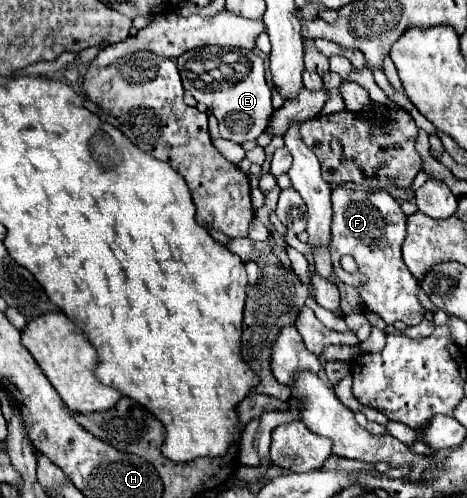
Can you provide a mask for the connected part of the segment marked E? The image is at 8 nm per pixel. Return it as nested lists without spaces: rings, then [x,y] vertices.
[[[206,46],[184,52],[182,56],[178,56],[176,64],[184,88],[218,118],[222,138],[232,140],[236,144],[244,144],[264,134],[274,108],[272,90],[264,78],[264,62],[256,52]]]

